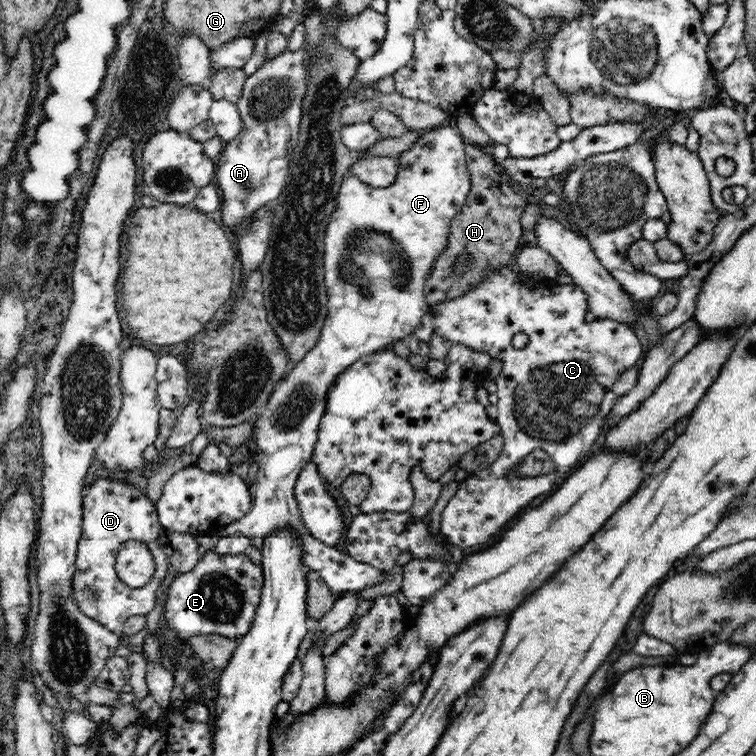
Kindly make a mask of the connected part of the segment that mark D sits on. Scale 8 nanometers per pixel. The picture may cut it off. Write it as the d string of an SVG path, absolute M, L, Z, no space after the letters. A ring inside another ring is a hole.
M120 475L98 477L88 488L88 494L83 495L83 511L81 522L81 537L77 542L76 553L76 572L72 579L73 599L78 605L78 610L84 616L99 622L110 632L123 636L123 624L132 616L146 616L150 614L154 604L156 604L156 592L163 584L165 576L170 574L168 557L163 551L163 547L157 538L164 530L158 520L156 504L146 497L145 490L138 484L128 484L125 482L126 477ZM127 540L142 540L148 545L151 563L155 566L155 573L150 578L150 582L141 587L130 587L120 580L115 568L116 557L123 542Z

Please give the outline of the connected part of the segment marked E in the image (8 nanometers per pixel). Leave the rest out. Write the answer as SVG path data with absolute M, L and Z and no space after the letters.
M205 550L194 570L173 576L168 583L163 613L166 626L174 636L183 639L204 634L221 634L226 638L239 640L244 634L248 634L254 622L262 586L264 573L261 564L254 564L247 552L222 555Z

